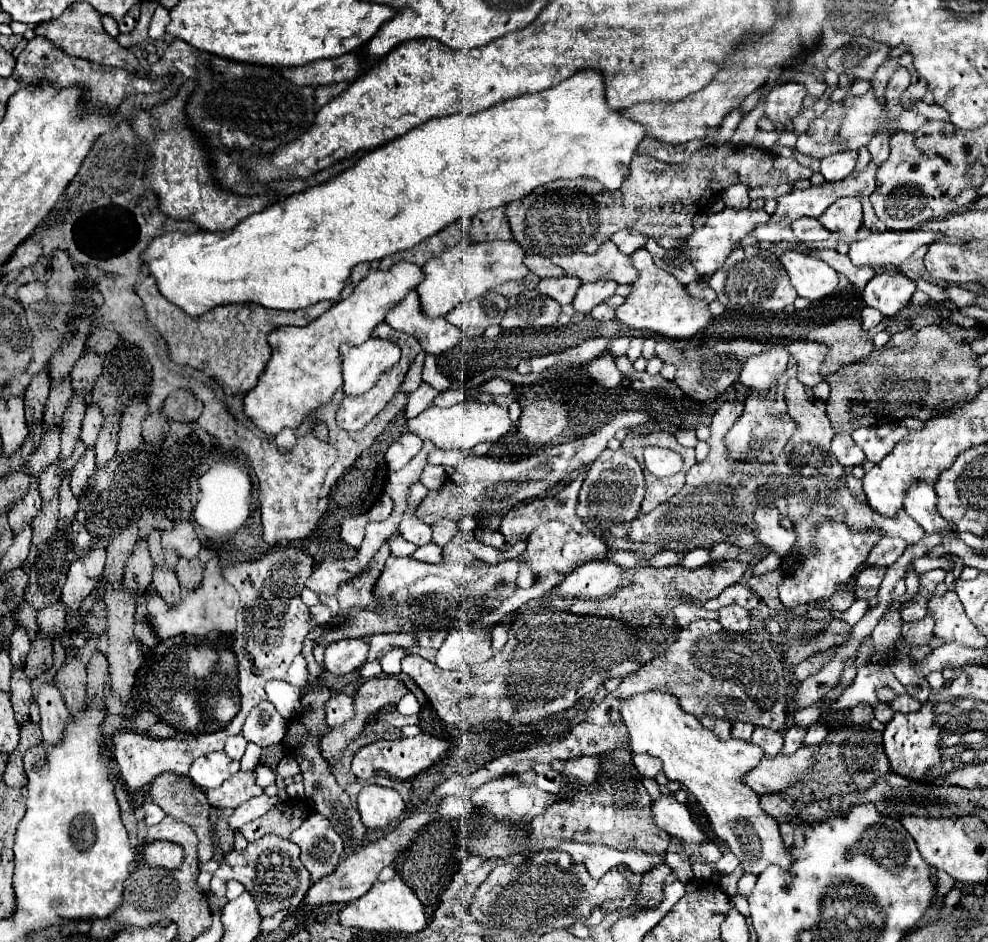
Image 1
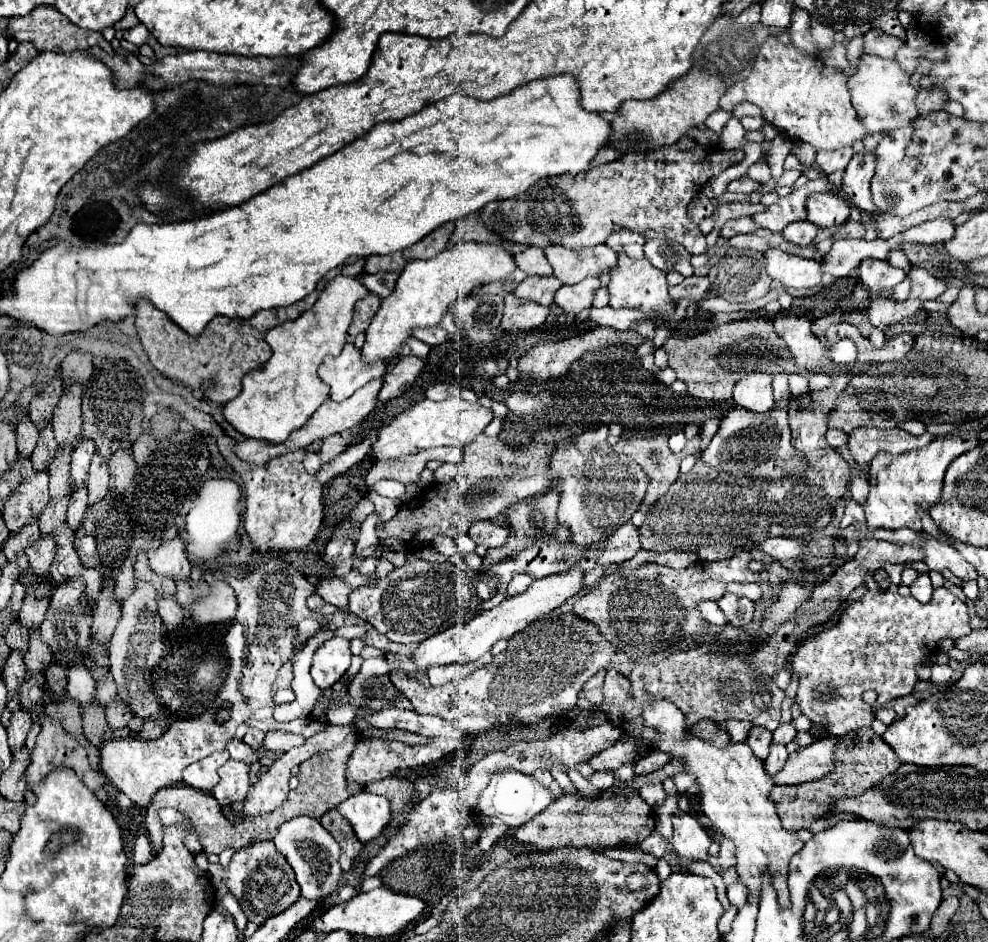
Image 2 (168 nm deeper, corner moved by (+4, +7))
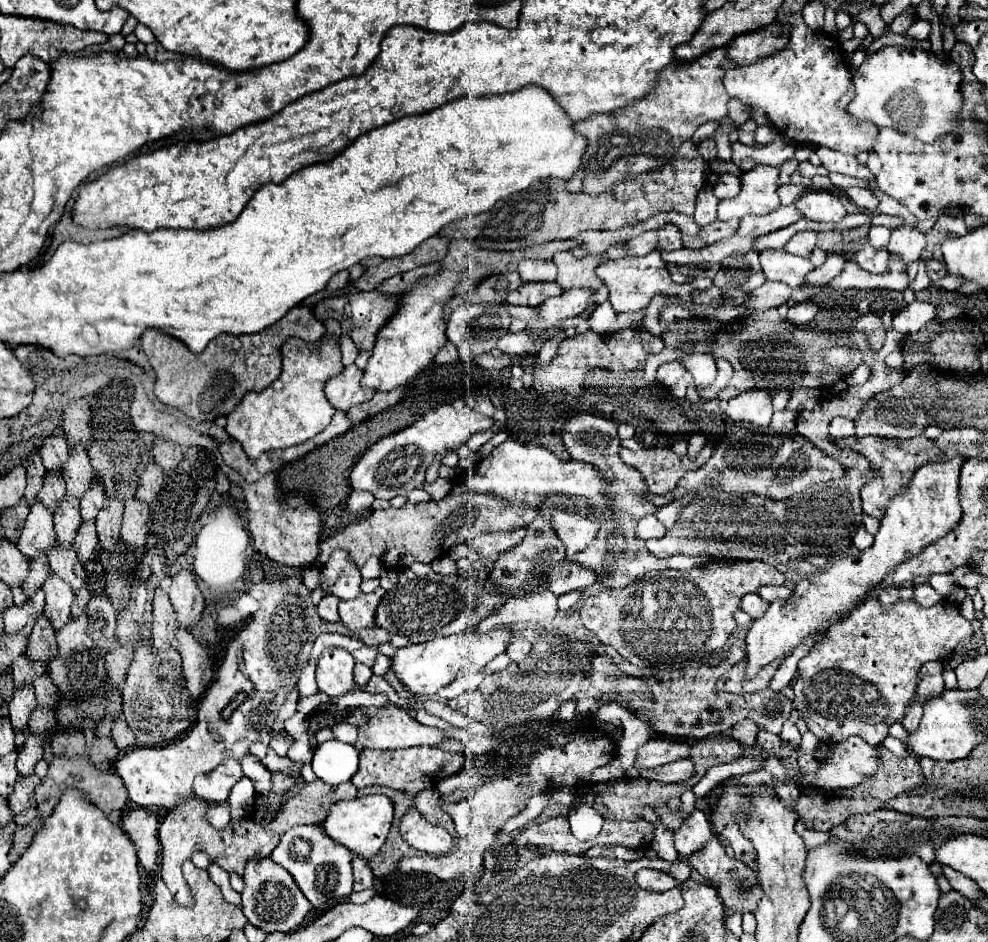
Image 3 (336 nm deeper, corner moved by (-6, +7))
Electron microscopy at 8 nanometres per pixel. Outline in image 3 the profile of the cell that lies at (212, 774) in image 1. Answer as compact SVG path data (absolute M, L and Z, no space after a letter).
M226 760L222 766L218 766L210 774L202 774L194 778L194 794L210 804L222 804L228 800L228 794L232 786L244 776L240 762Z

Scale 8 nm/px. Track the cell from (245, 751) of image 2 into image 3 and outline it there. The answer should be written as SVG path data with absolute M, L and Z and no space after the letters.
M246 754L246 756L242 758L242 770L244 770L244 774L254 782L256 794L260 794L260 796L270 796L270 794L274 792L270 772L268 772L260 762L254 762L254 756L252 756L252 754Z

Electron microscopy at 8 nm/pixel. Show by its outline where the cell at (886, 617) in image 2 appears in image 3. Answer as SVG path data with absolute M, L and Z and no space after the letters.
M868 598L800 660L798 676L792 682L794 710L822 742L864 736L870 744L882 744L888 728L904 718L920 666L928 660L948 660L956 646L970 638L972 624L950 602L920 608L914 600L904 600L884 612L876 598Z

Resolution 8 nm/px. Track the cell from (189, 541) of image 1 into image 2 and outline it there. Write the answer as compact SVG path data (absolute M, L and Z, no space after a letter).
M180 536L160 544L158 548L150 548L146 554L148 554L152 570L160 578L162 576L172 576L174 580L178 580L178 578L186 580L190 576L192 564L188 560L186 544L184 544L184 540Z

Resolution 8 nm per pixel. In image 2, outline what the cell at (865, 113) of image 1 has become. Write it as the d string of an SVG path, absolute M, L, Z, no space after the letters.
M864 54L860 58L858 70L848 78L848 90L852 94L852 106L858 114L858 120L868 130L868 134L904 128L908 126L908 122L912 122L912 118L918 116L914 106L914 98L918 92L910 84L910 76L900 68L896 60L884 60L880 56Z

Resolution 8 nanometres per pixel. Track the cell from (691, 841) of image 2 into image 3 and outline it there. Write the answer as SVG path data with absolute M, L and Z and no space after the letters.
M716 836L706 844L706 850L700 850L698 854L692 854L688 858L688 862L704 880L708 880L716 888L718 898L722 898L722 906L724 906L726 916L728 914L754 912L758 908L758 900L762 898L762 888L758 886L760 882L758 882L756 870L752 870L750 866L738 862L736 858L730 858L724 852L724 846L720 844L720 840Z

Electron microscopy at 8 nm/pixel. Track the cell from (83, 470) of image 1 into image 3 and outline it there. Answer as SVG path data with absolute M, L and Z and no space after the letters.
M82 522L76 542L74 542L74 550L78 554L78 560L82 562L82 566L86 566L90 560L96 558L96 550L98 550L98 536L96 536L96 526L94 522Z

